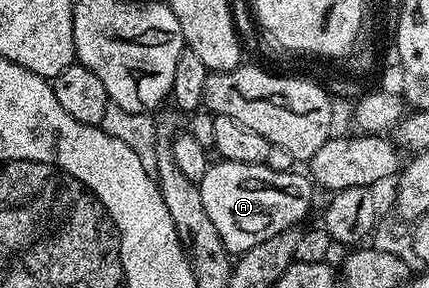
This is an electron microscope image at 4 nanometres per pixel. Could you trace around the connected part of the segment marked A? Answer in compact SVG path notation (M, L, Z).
M218 160L210 164L199 183L203 208L211 223L215 223L215 231L219 231L219 239L223 239L230 254L243 254L273 235L300 226L300 221L309 213L314 182L304 172L280 173L269 167L265 163L248 165Z

